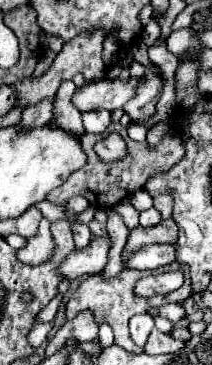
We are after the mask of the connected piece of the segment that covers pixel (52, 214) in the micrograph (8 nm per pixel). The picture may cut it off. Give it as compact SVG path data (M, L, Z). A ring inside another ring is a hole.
M44 200L34 204L34 208L40 208L40 212L43 214L43 217L49 220L50 223L55 222L56 220L68 220L70 223L74 223L77 219L77 216L67 218L63 212L63 206L56 206L50 204L48 201Z

